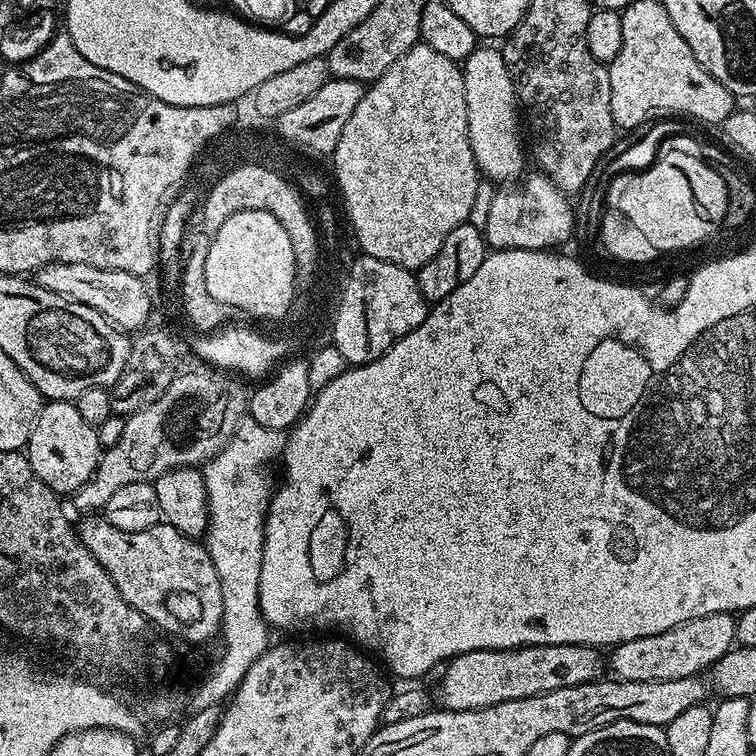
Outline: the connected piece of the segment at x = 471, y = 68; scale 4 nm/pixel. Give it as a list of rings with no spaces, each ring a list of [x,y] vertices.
[[[478,46],[462,62],[461,72],[466,89],[467,126],[476,164],[487,179],[498,182],[519,179],[525,171],[520,136],[522,118],[516,87],[503,53],[497,47]]]

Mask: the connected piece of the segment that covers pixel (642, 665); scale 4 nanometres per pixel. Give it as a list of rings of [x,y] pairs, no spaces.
[[[715,612],[706,614],[702,618],[694,618],[666,630],[662,634],[654,634],[646,638],[627,640],[625,644],[617,644],[611,649],[612,657],[606,660],[607,667],[612,668],[611,675],[617,680],[633,680],[634,682],[666,682],[674,678],[700,676],[704,671],[711,669],[726,653],[732,651],[736,644],[736,616],[731,612]]]

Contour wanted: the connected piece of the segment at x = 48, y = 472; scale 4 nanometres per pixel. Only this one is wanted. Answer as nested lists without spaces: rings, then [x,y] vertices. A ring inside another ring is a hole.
[[[48,400],[34,422],[34,430],[26,445],[26,455],[34,474],[58,494],[74,494],[94,474],[100,461],[101,446],[96,429],[78,414],[71,400]]]

